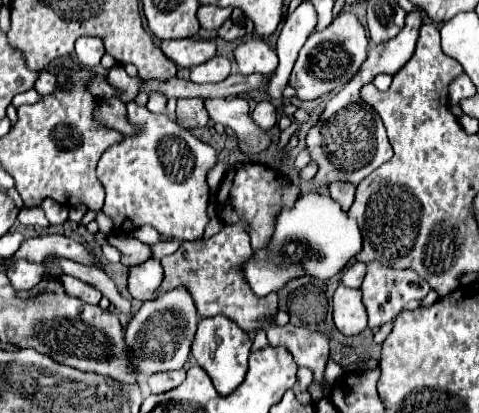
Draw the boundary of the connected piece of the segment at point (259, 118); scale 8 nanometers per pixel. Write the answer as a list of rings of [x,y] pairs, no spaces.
[[[261,101],[261,103],[257,103],[257,107],[253,109],[251,119],[253,119],[253,123],[255,123],[257,127],[261,127],[261,129],[265,129],[265,131],[271,131],[271,129],[275,127],[275,123],[277,123],[277,109],[275,109],[275,105],[269,103],[269,101]]]

